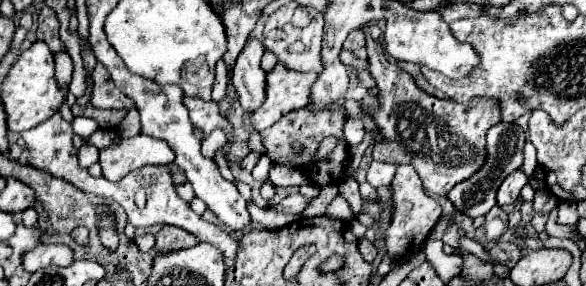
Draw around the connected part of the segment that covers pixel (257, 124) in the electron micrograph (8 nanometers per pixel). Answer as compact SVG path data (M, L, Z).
M276 63L274 69L266 73L264 103L250 113L252 127L256 131L264 131L292 109L306 107L310 87L316 79L316 73L290 73L290 69L284 69L284 65Z

